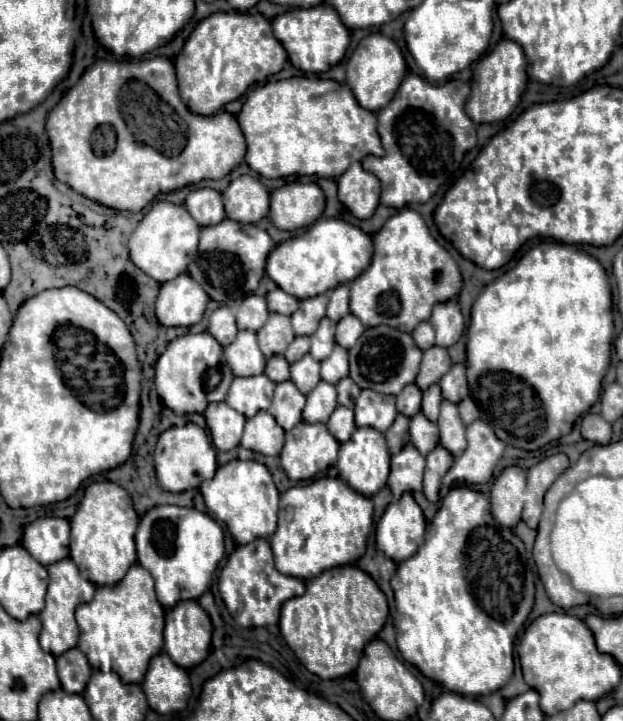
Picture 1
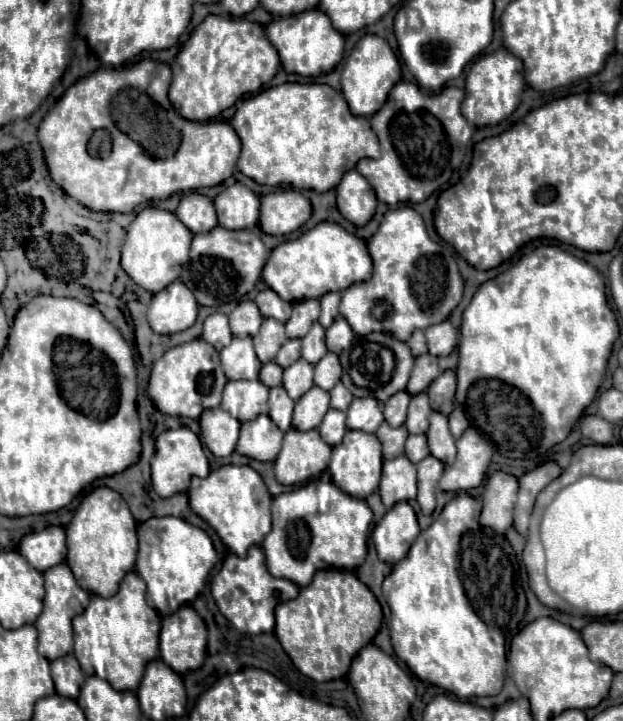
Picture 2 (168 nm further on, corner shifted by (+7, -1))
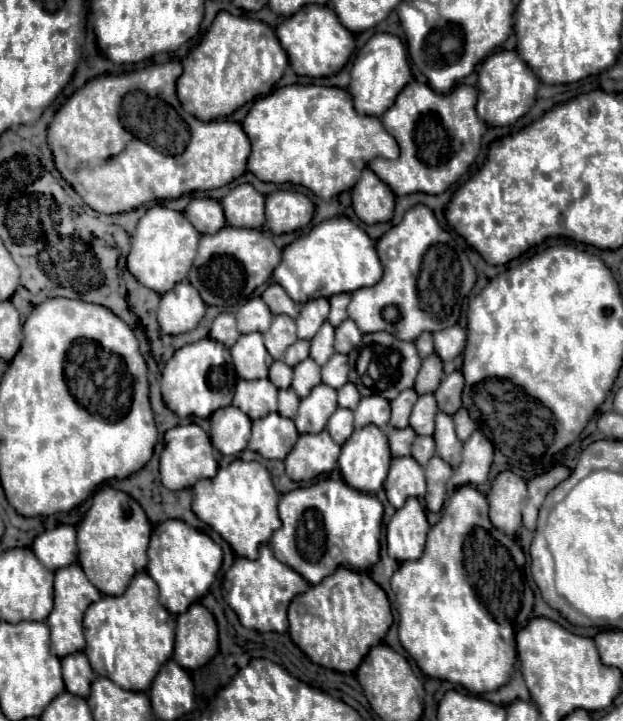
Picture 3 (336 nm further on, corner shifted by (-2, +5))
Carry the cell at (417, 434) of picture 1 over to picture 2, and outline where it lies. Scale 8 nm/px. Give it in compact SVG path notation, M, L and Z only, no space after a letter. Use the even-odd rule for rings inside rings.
M425 433L409 435L409 439L405 441L405 455L407 455L413 463L419 463L421 459L425 459L425 457L429 455Z

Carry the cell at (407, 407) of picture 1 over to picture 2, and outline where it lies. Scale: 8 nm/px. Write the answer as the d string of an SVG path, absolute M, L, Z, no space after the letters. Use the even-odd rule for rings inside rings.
M399 391L397 395L393 395L393 399L389 399L385 403L385 421L391 427L399 427L399 425L405 423L407 409L409 409L409 399L411 399L411 395L407 391Z

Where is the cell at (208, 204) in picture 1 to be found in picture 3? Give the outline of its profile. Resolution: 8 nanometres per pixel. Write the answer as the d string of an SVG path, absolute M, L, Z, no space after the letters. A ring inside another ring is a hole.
M192 199L184 213L198 233L216 233L226 225L222 205L216 199Z

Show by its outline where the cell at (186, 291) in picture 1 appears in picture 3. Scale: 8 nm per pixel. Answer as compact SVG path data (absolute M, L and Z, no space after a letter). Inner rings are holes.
M178 283L170 293L164 293L158 307L160 329L168 335L180 335L196 329L206 313L206 303L200 293L188 283Z

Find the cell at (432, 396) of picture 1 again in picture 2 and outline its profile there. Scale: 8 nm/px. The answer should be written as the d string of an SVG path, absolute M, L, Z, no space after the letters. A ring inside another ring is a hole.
M425 391L421 395L413 395L409 405L409 415L405 421L405 427L409 429L409 433L425 433L429 427L431 411L433 409L429 407L429 397L425 395Z

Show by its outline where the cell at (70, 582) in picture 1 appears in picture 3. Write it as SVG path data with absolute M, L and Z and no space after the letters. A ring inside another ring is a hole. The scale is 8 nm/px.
M78 563L58 569L54 579L54 609L50 617L46 619L46 625L50 627L50 641L52 641L52 653L56 657L66 657L76 651L84 651L86 641L83 633L84 611L88 605L100 600L101 593L90 583L88 577L82 573L82 567Z

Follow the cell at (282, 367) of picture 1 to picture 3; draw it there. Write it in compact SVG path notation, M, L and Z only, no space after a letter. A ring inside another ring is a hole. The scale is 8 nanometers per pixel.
M274 361L270 367L270 381L278 387L278 389L288 389L292 383L292 367L288 367L282 361Z

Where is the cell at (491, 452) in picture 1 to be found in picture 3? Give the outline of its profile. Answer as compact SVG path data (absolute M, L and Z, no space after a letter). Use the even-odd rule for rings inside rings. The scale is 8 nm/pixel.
M474 431L472 437L464 443L462 465L458 469L454 469L450 487L484 483L488 479L492 457L494 457L492 443L480 431Z

